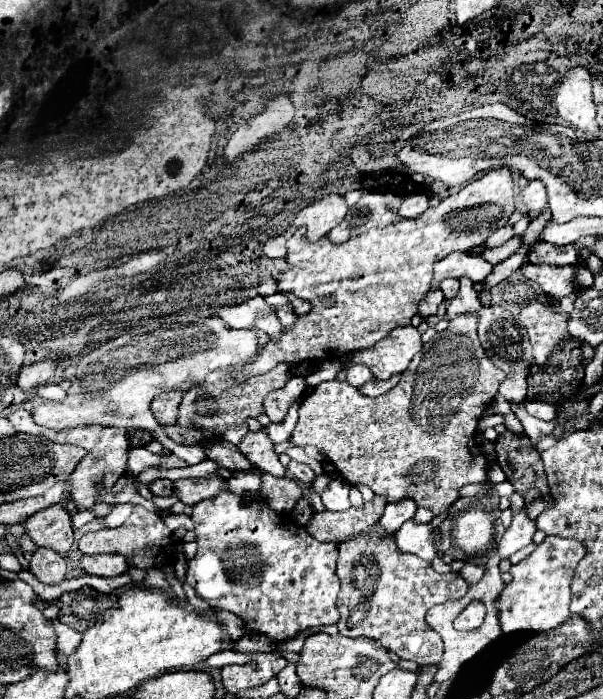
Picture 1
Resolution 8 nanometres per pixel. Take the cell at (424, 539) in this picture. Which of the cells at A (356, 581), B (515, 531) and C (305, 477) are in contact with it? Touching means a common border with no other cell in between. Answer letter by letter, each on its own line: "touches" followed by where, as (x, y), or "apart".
A: touches (408, 552)
B: apart
C: apart

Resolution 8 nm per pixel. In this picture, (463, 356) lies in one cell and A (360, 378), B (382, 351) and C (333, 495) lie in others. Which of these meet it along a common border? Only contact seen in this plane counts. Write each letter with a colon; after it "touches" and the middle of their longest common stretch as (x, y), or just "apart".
A: touches (352, 384)
B: touches (412, 358)
C: touches (345, 480)

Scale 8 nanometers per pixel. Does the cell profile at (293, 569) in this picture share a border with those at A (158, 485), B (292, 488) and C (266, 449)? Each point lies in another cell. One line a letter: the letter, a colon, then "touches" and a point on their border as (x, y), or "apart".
A: apart
B: touches (272, 507)
C: apart

